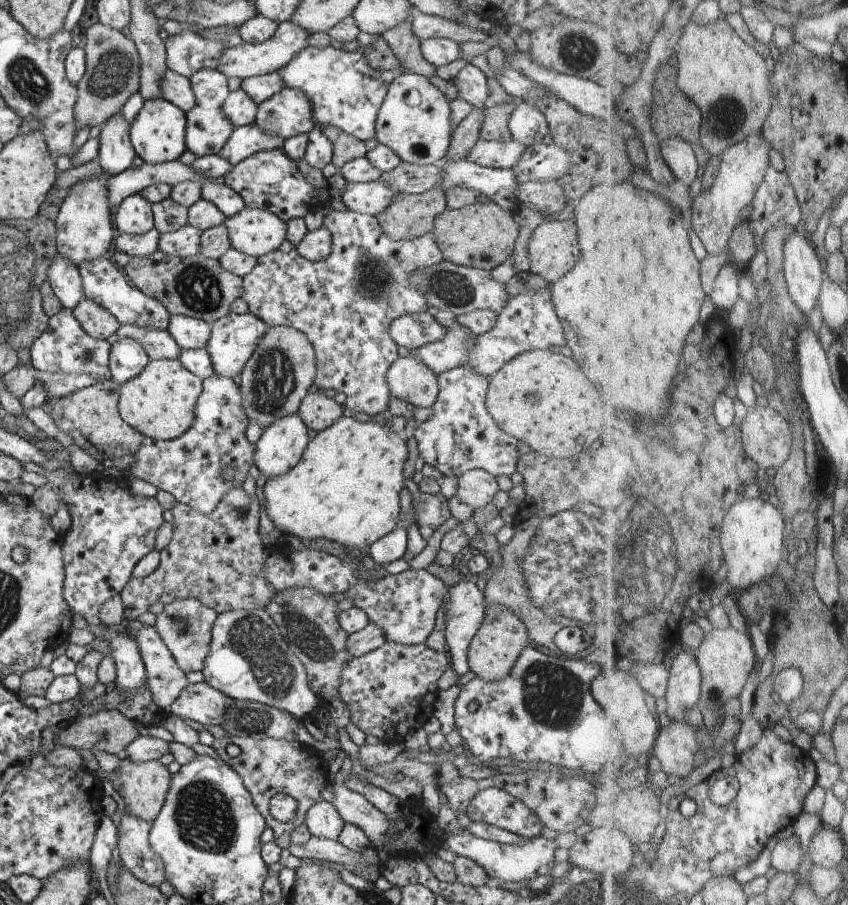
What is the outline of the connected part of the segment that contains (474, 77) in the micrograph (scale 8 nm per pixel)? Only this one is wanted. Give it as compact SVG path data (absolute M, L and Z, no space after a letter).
M466 63L452 81L458 90L457 98L466 100L474 107L482 107L489 103L486 79L486 75L480 68Z

